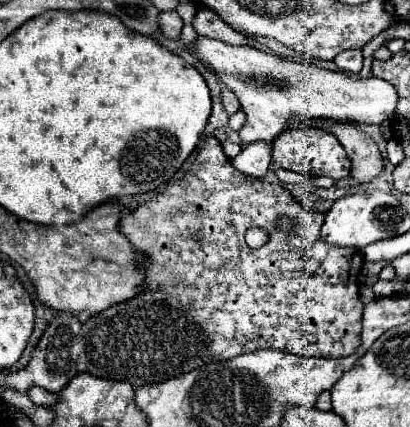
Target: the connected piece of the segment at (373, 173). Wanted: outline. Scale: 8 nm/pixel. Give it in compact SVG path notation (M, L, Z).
M304 120L304 126L320 126L334 132L344 150L352 160L350 176L358 182L372 182L384 170L384 158L376 146L376 142L356 128L352 122L334 122L334 120Z

